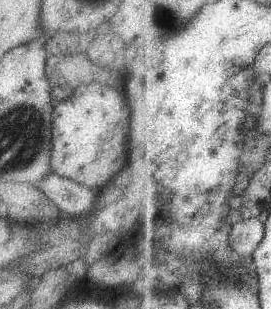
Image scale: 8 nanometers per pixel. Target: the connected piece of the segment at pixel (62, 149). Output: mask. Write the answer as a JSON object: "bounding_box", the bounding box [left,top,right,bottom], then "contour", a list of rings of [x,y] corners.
{"bounding_box":[50,83,128,191],"contour":[[[84,83],[72,88],[70,96],[57,101],[52,107],[51,138],[50,138],[50,170],[52,173],[69,178],[78,184],[87,186],[95,191],[103,187],[120,168],[126,164],[128,150],[128,104],[126,98],[118,94],[113,87],[105,84]]]}

